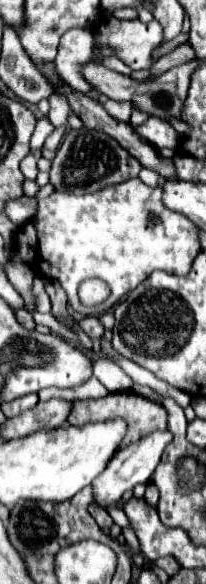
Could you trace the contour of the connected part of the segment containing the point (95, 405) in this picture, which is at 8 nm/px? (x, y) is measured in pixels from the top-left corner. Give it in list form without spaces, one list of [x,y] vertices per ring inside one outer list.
[[[114,392],[98,400],[78,400],[72,402],[72,412],[68,416],[70,424],[90,424],[96,420],[114,420],[122,418],[128,424],[128,432],[120,444],[120,448],[126,448],[126,444],[134,444],[134,440],[142,440],[144,436],[152,434],[154,430],[166,430],[166,408],[162,404],[156,404],[136,392]]]

